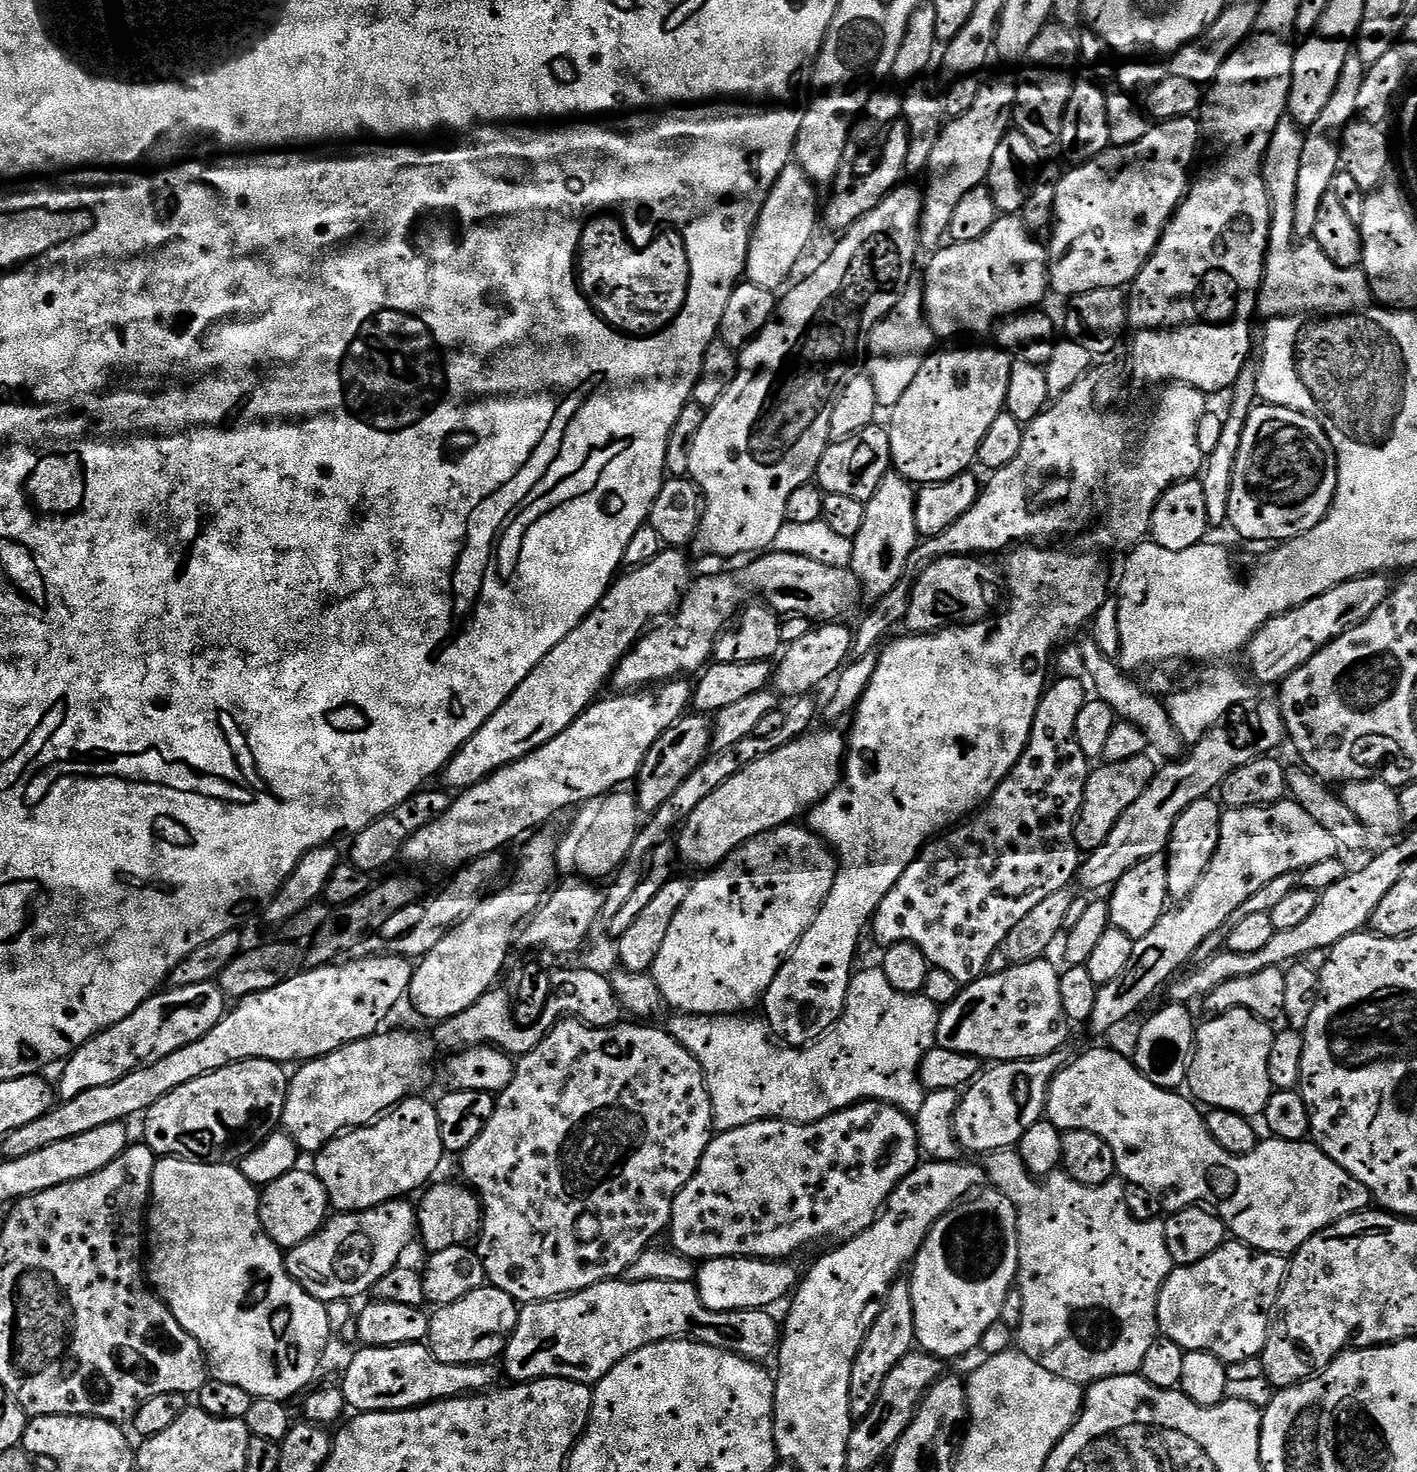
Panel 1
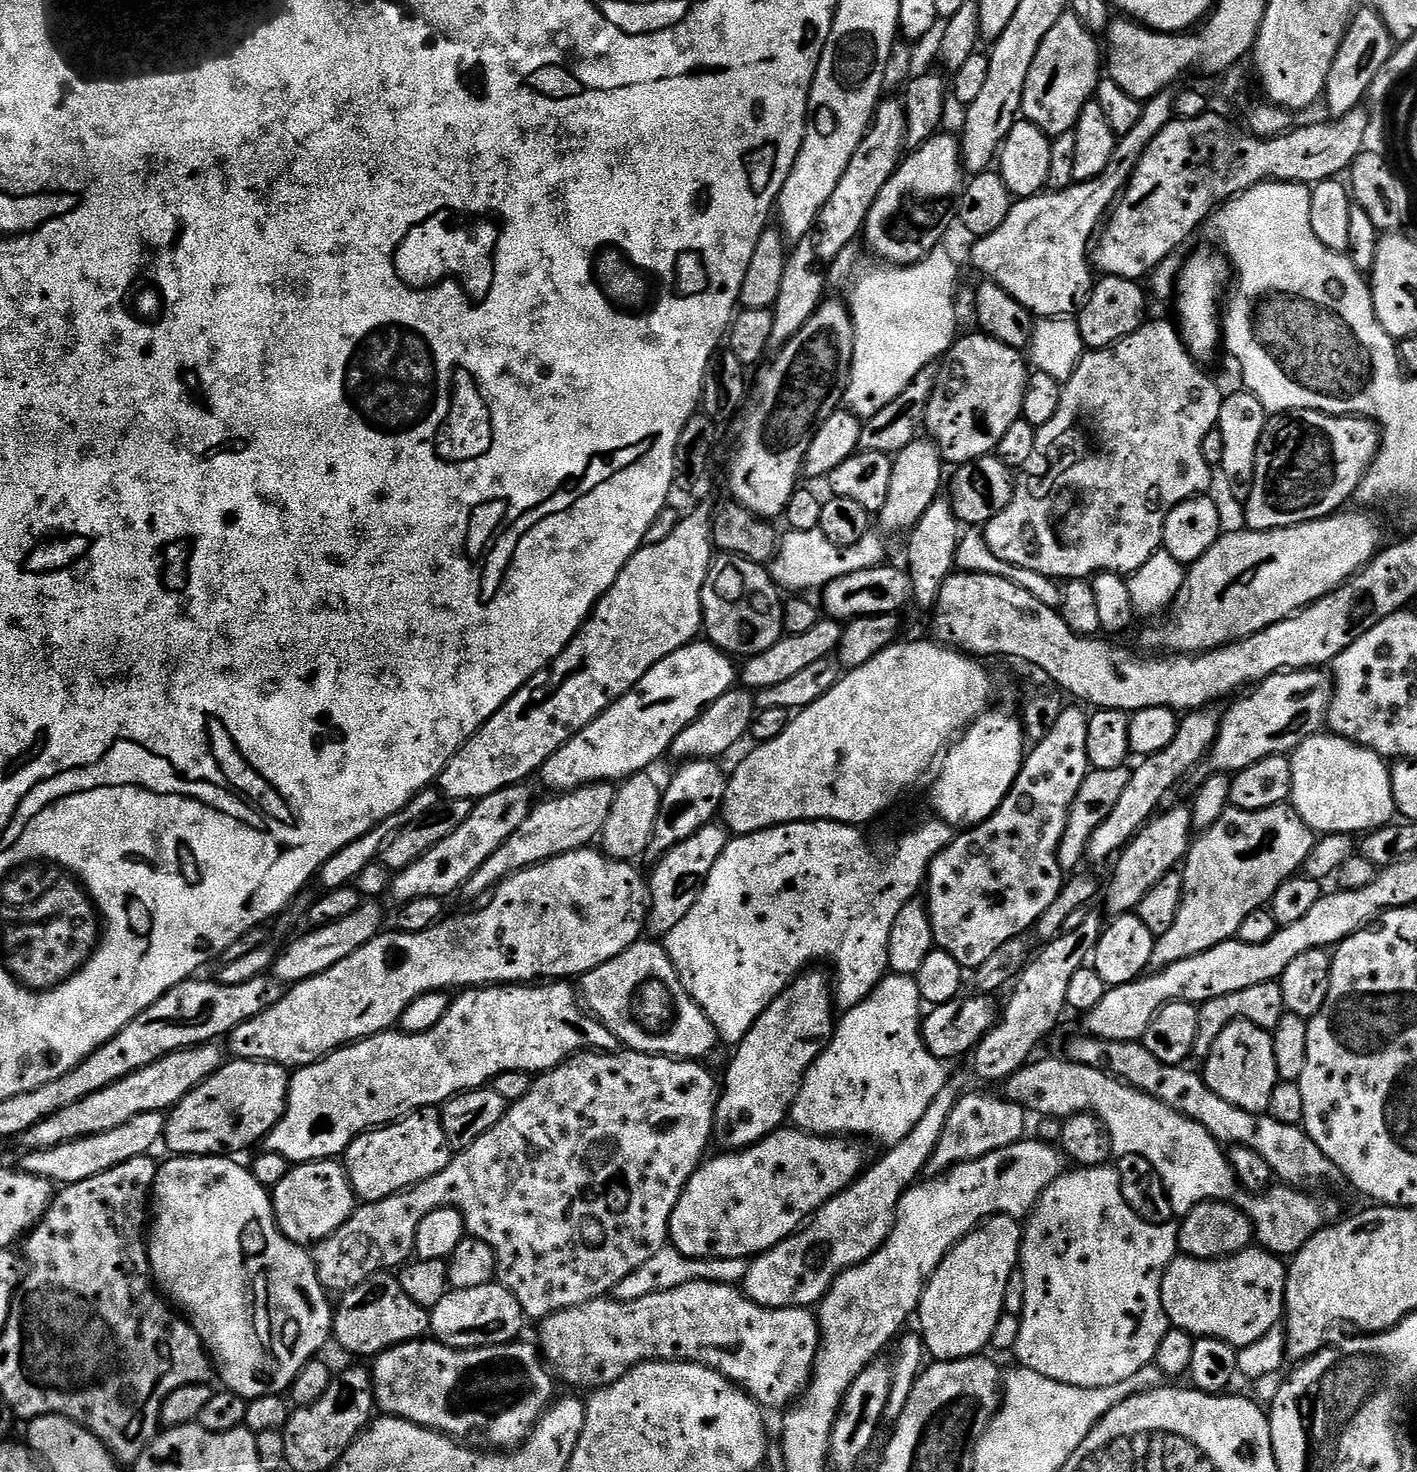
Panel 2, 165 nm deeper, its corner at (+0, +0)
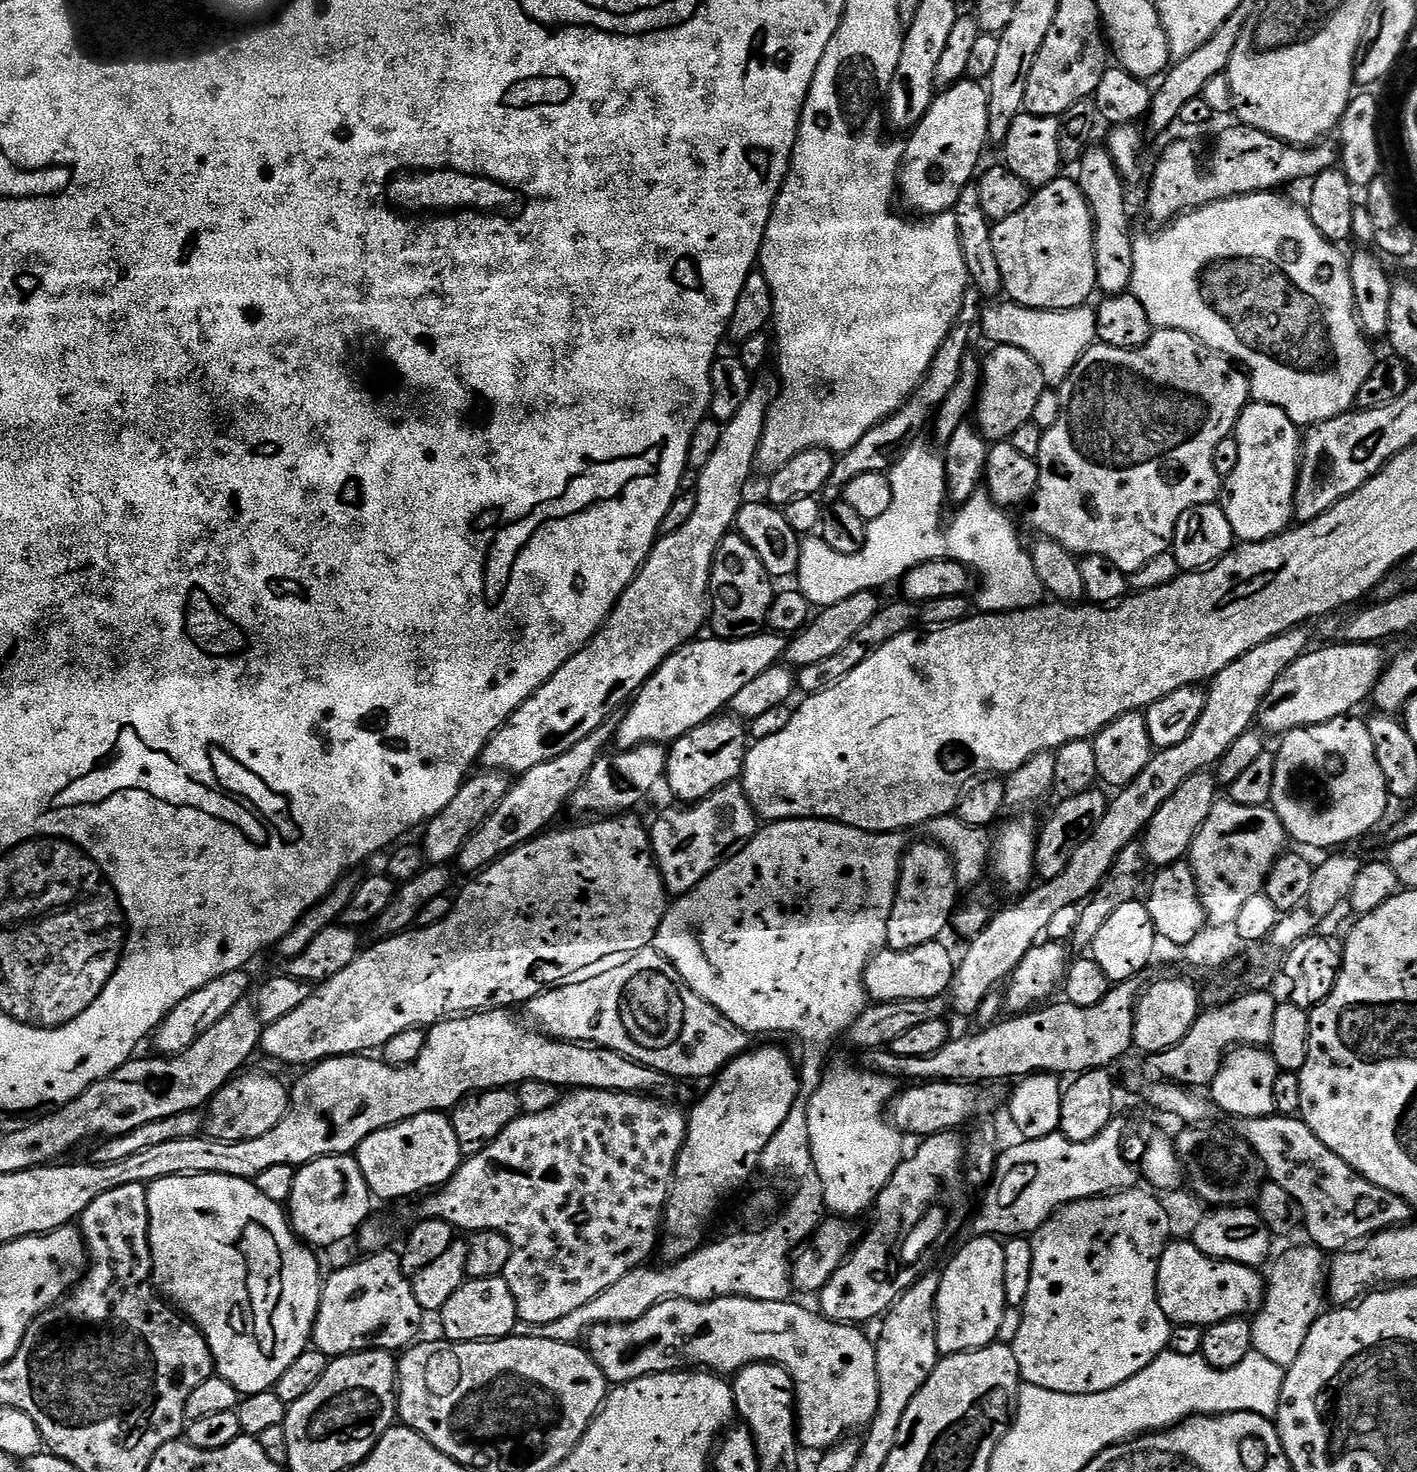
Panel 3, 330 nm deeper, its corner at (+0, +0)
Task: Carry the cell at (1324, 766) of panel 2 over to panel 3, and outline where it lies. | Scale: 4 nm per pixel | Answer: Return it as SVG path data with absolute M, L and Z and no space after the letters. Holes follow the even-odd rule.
M1349 714L1347 716L1339 716L1330 722L1322 722L1315 724L1309 728L1296 728L1292 732L1283 733L1280 749L1275 749L1276 765L1274 766L1274 790L1272 791L1272 802L1270 807L1278 814L1278 818L1282 822L1289 837L1293 841L1296 840L1300 844L1305 844L1308 848L1332 848L1328 850L1336 850L1339 844L1348 844L1351 840L1356 840L1359 836L1364 836L1380 819L1384 816L1384 811L1388 808L1390 797L1388 787L1386 786L1386 778L1382 774L1382 766L1378 766L1378 758L1374 754L1374 742L1370 742L1370 730L1367 723L1363 719L1359 720L1359 715Z

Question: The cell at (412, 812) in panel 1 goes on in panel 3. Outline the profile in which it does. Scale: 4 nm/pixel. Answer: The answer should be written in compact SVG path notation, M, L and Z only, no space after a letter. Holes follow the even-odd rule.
M480 770L480 773L478 772L465 779L458 794L454 794L454 802L450 802L450 806L446 806L446 810L439 812L433 820L427 821L426 827L423 829L425 832L422 847L424 859L429 865L451 865L459 857L462 846L482 826L482 822L486 822L486 818L490 818L490 814L494 814L498 802L502 802L502 798L506 798L510 787L509 773L499 770Z

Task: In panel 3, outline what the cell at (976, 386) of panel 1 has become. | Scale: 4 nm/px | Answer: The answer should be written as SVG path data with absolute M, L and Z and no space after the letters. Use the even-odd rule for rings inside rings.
M997 344L988 357L983 357L980 391L976 393L974 403L975 427L988 442L1007 441L1018 426L1029 423L1035 403L1046 390L1042 370L1026 350L1013 344Z

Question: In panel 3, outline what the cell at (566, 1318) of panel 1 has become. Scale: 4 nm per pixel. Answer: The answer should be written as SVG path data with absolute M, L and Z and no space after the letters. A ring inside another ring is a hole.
M727 1296L726 1298L718 1298L717 1300L664 1300L661 1304L655 1304L650 1310L646 1310L646 1314L642 1314L642 1318L638 1318L629 1324L593 1324L587 1329L588 1344L586 1343L586 1351L592 1355L594 1362L598 1362L598 1366L602 1370L602 1374L607 1378L609 1385L625 1384L631 1380L637 1380L643 1376L653 1376L659 1372L679 1372L684 1369L688 1370L711 1370L716 1374L734 1374L738 1370L742 1370L748 1364L754 1362L770 1362L771 1364L781 1364L784 1369L792 1375L792 1381L796 1387L796 1419L798 1421L798 1440L805 1449L813 1448L816 1454L823 1453L825 1450L840 1443L855 1428L859 1430L867 1429L868 1425L876 1416L878 1410L878 1398L880 1391L878 1390L878 1362L876 1361L876 1346L873 1337L868 1337L864 1333L863 1327L854 1324L834 1324L831 1320L826 1319L823 1314L811 1312L808 1308L803 1308L800 1304L792 1304L791 1299L779 1300L778 1302L762 1302L754 1298L746 1298L745 1296Z

